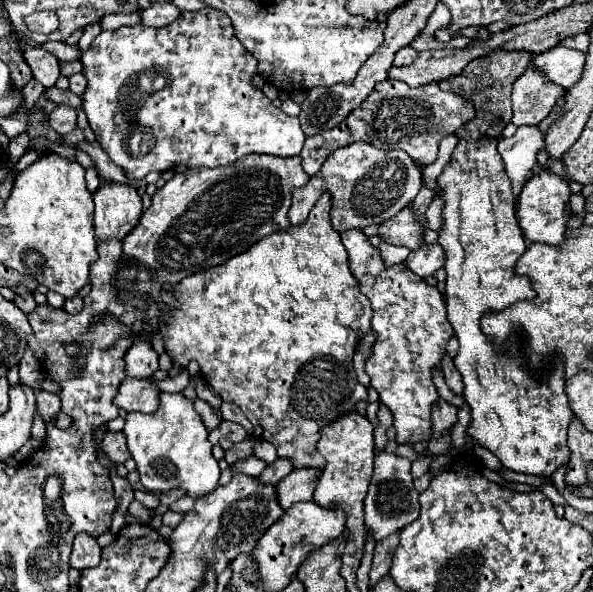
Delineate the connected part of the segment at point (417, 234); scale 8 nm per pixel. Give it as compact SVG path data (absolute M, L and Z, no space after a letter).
M407 204L401 212L391 216L387 222L379 224L377 234L383 242L395 244L395 246L405 246L409 250L417 250L425 244L423 242L425 228L417 220L417 216L413 212L413 204Z

